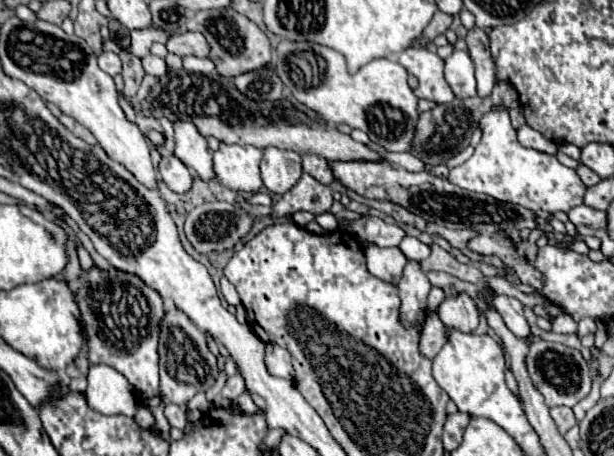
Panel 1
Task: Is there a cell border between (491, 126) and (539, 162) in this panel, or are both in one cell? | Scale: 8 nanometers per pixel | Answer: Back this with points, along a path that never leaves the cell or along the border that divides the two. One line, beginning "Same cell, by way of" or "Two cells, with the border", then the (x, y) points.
Same cell, by way of (513, 148)

